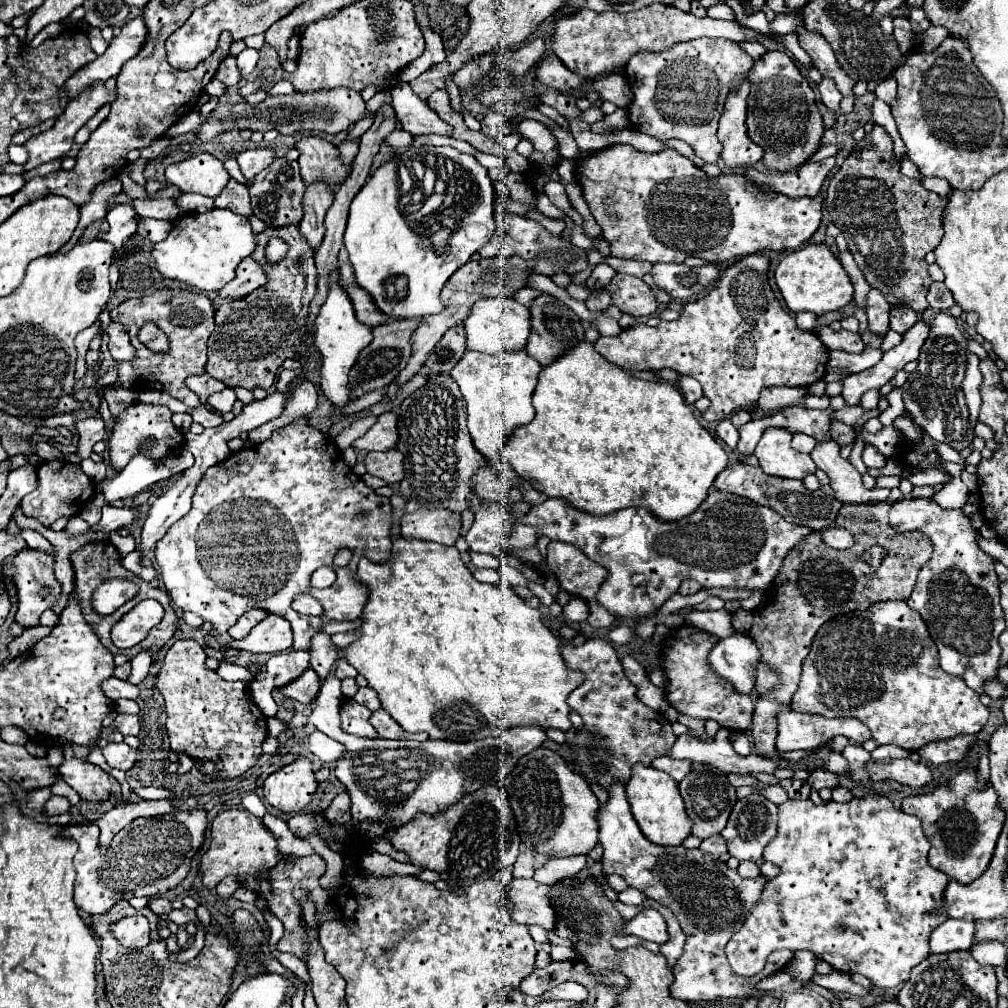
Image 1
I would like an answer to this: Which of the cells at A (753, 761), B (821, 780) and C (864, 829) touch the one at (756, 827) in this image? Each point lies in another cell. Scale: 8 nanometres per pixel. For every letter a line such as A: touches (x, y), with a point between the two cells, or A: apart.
A: apart
B: apart
C: touches (775, 833)

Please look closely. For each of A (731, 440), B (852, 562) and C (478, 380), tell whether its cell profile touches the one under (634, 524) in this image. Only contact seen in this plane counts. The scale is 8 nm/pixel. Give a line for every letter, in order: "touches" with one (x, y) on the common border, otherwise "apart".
A: apart
B: touches (784, 558)
C: touches (526, 513)

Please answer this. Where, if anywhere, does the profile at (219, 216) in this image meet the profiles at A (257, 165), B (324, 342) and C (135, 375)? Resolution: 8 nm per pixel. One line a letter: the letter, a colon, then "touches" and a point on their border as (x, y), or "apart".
A: apart
B: apart
C: touches (198, 291)

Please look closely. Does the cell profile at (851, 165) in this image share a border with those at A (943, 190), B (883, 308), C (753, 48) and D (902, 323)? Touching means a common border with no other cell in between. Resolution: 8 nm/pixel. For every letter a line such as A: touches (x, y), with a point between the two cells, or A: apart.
A: touches (933, 192)
B: touches (882, 295)
C: apart
D: touches (906, 307)

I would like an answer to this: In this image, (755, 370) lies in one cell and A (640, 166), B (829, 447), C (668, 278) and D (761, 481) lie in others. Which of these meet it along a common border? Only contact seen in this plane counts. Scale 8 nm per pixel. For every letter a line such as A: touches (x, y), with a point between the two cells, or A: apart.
A: touches (752, 253)
B: apart
C: touches (703, 293)
D: apart

